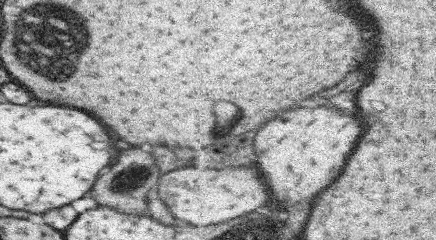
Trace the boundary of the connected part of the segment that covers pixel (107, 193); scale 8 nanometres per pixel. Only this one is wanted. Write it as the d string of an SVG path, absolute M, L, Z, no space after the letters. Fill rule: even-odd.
M125 149L117 155L117 161L111 167L103 167L103 171L99 171L99 179L95 179L95 187L91 187L91 195L99 207L110 207L129 215L143 215L147 201L145 193L154 189L160 174L153 159L145 151Z

